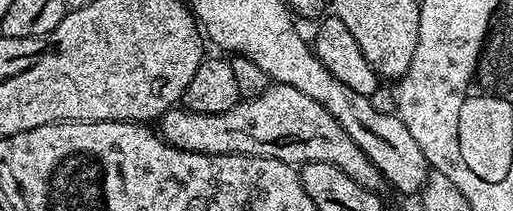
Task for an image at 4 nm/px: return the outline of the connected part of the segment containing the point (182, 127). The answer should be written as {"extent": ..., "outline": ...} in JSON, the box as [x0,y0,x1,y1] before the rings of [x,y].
{"extent":[158,83,382,192],"outline":[[[272,83],[258,97],[241,99],[222,113],[194,113],[177,105],[160,116],[158,134],[164,142],[194,153],[257,155],[293,165],[329,163],[342,169],[346,177],[354,177],[354,181],[366,189],[379,192],[382,187],[380,171],[374,161],[354,145],[350,133],[346,133],[318,101],[290,85]]]}

